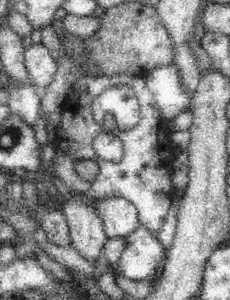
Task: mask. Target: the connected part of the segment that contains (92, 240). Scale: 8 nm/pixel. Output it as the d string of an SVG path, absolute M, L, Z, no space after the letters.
M85 192L74 193L78 195L78 199L74 197L62 206L70 227L70 246L83 258L97 260L108 239L103 230L103 219L89 204L89 199L95 199L94 197L86 196Z

